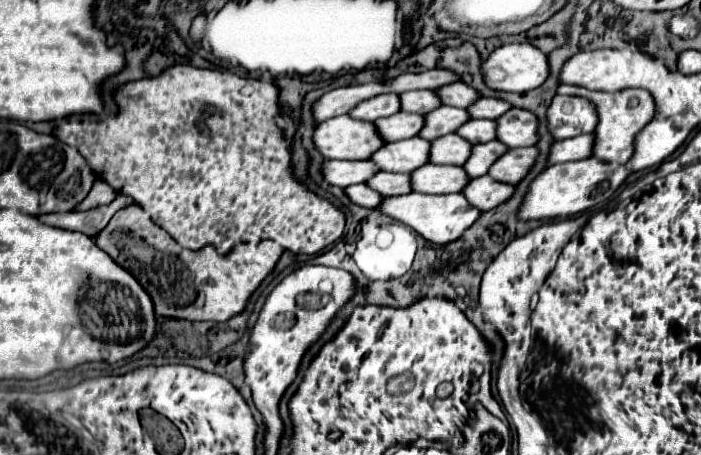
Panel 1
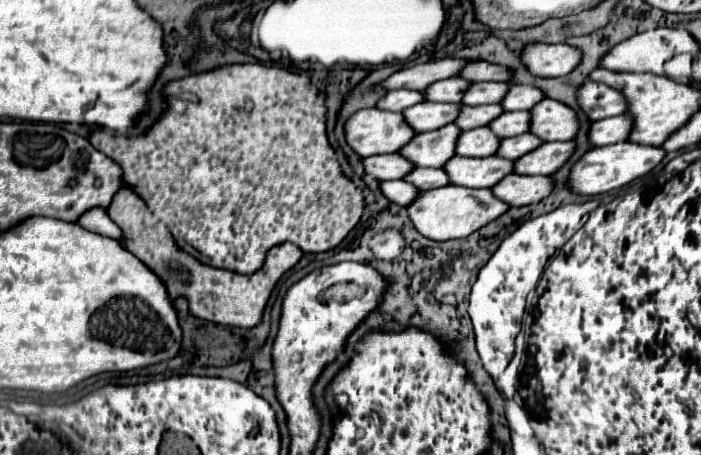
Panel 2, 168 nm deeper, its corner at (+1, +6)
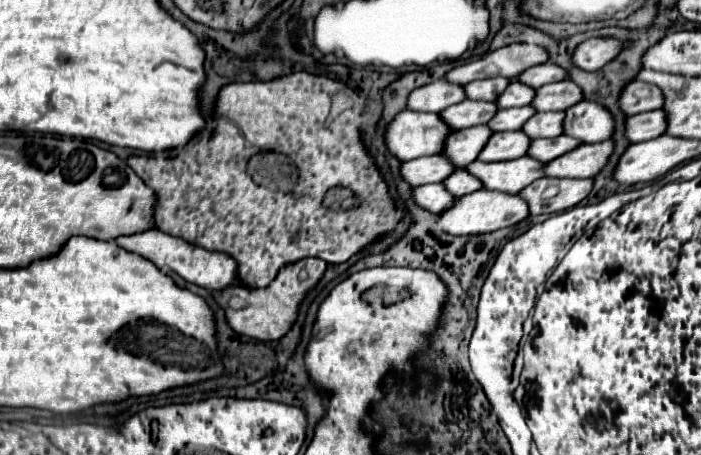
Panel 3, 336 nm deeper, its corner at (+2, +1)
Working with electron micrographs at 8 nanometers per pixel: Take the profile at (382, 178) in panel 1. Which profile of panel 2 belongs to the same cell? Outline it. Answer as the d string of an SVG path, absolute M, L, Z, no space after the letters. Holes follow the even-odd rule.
M416 167L414 173L410 173L410 177L404 177L404 181L410 181L420 191L448 185L448 177L446 177L444 169L422 169L422 167Z

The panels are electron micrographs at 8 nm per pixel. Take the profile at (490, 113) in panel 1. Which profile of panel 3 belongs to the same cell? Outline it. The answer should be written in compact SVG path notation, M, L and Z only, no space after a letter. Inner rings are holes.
M563 80L563 82L541 86L537 90L533 106L537 110L541 110L541 112L567 110L567 106L575 106L581 100L585 100L581 88L575 82L571 82L571 80Z

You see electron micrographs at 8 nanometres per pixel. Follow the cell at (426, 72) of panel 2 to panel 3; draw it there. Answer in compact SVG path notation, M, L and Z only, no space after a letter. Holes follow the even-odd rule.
M511 44L499 50L489 52L485 58L453 68L445 78L455 84L465 84L481 78L507 76L517 78L527 68L545 64L549 60L549 52L543 46L535 44Z

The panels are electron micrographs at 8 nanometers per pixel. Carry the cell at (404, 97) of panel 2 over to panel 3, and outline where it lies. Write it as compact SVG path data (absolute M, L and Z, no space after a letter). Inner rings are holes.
M445 78L431 82L427 86L421 86L411 92L409 96L409 110L419 112L443 112L445 108L459 104L465 100L463 84L445 82Z

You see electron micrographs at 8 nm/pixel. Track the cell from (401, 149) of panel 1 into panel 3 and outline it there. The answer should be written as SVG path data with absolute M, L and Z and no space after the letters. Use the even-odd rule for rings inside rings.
M471 126L465 130L455 130L445 144L443 154L455 164L455 166L467 166L469 162L477 160L477 154L485 148L485 142L493 136L493 130L489 126Z

